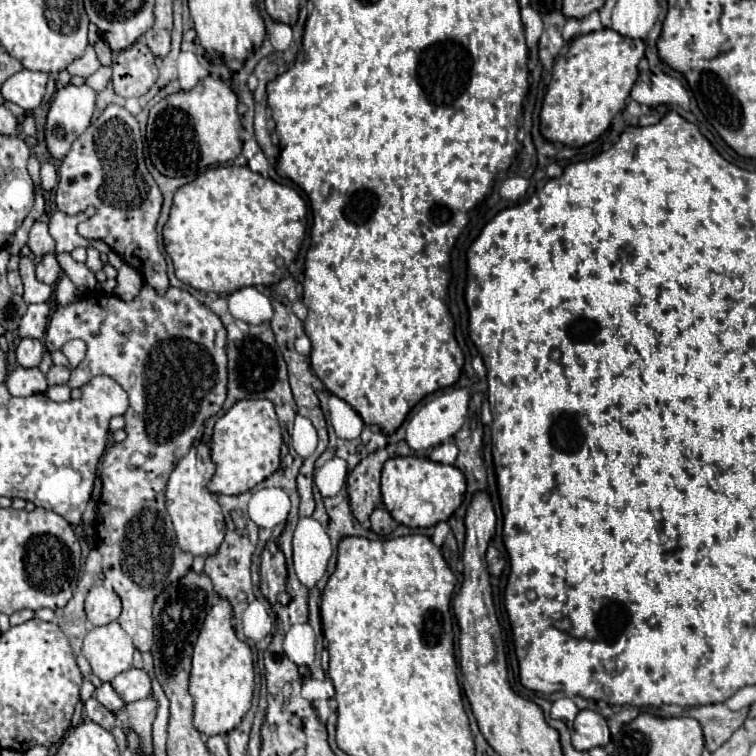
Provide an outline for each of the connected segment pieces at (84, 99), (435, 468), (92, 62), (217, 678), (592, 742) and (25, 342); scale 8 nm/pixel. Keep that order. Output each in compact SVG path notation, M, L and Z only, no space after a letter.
M68 84L56 90L44 128L48 154L54 160L62 160L62 156L70 152L70 144L74 144L74 140L90 126L94 100L96 92L86 84Z
M398 456L384 464L380 490L386 510L398 524L408 528L430 528L438 522L446 522L460 508L466 492L466 478L456 466L438 464L418 456Z
M88 44L86 46L86 52L84 52L84 56L80 56L78 60L74 60L66 70L72 74L72 76L90 76L90 74L94 74L96 70L100 68L100 60L98 60L98 56L96 56L96 50L94 50L94 46L92 44Z
M218 600L198 634L192 670L190 670L190 694L194 698L194 726L206 734L226 734L240 724L242 716L248 712L254 690L254 664L252 652L246 642L236 638L232 628L232 608L228 600Z
M580 710L574 720L572 746L576 750L590 750L596 746L606 746L608 742L610 732L604 716L594 710Z
M22 338L18 348L16 348L16 358L18 364L24 368L32 368L38 366L42 360L42 354L46 352L44 344L40 340L30 340L30 338Z

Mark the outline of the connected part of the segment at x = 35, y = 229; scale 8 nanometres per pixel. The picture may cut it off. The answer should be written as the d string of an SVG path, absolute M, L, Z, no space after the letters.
M34 222L34 226L30 228L30 236L28 236L28 246L32 250L32 254L36 258L54 252L54 238L48 232L48 224L44 222Z

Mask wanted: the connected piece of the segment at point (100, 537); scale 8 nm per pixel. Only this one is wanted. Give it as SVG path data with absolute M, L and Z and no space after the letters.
M144 284L140 294L132 302L122 302L114 294L94 292L90 296L78 298L66 308L56 308L48 330L46 348L49 352L60 350L71 340L80 338L86 342L86 358L70 372L68 386L80 388L98 374L116 380L130 398L126 418L126 440L114 444L102 462L102 506L98 506L98 516L94 520L96 528L96 550L102 554L102 572L106 580L112 582L114 592L122 600L122 614L118 618L120 626L132 636L140 652L152 646L152 604L160 590L184 576L192 558L190 552L182 552L174 540L174 528L164 506L164 488L170 472L178 460L190 450L190 446L202 436L204 422L218 414L226 400L226 330L216 314L212 314L204 304L200 304L192 294L182 288L170 286L164 294L154 292L150 284Z

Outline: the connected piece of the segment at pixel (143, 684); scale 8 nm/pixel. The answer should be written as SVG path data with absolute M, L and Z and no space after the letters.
M126 670L122 674L118 674L112 680L112 686L116 688L116 692L124 698L124 702L136 702L136 700L144 700L150 696L152 686L150 686L150 676L144 670Z

